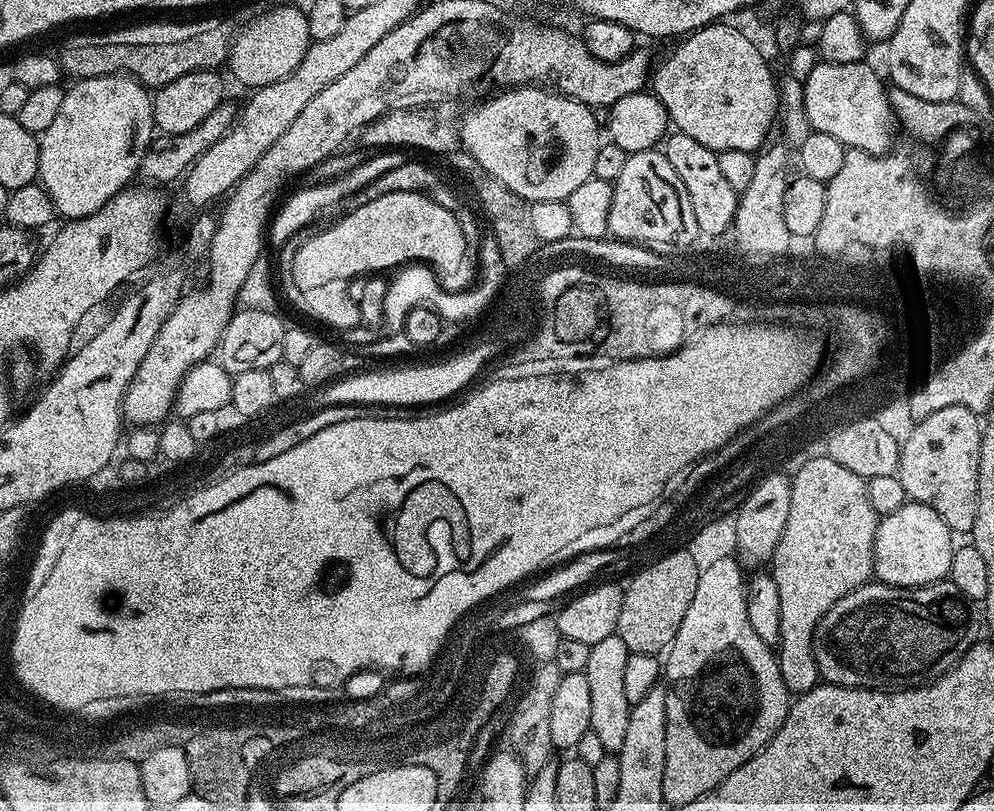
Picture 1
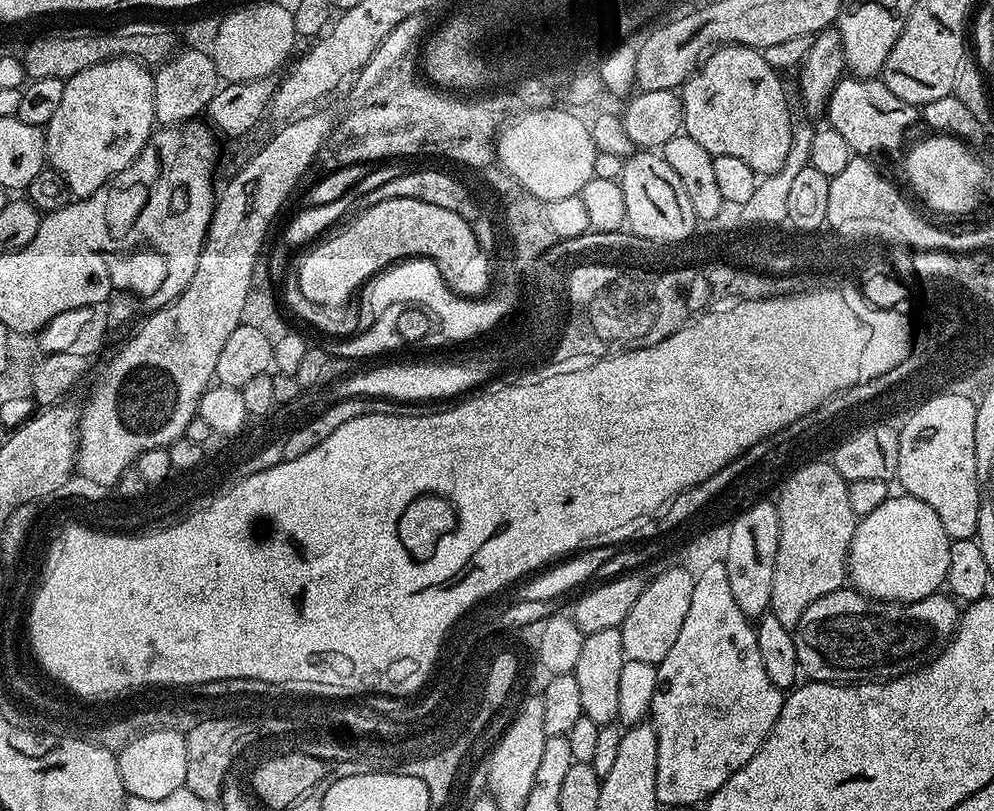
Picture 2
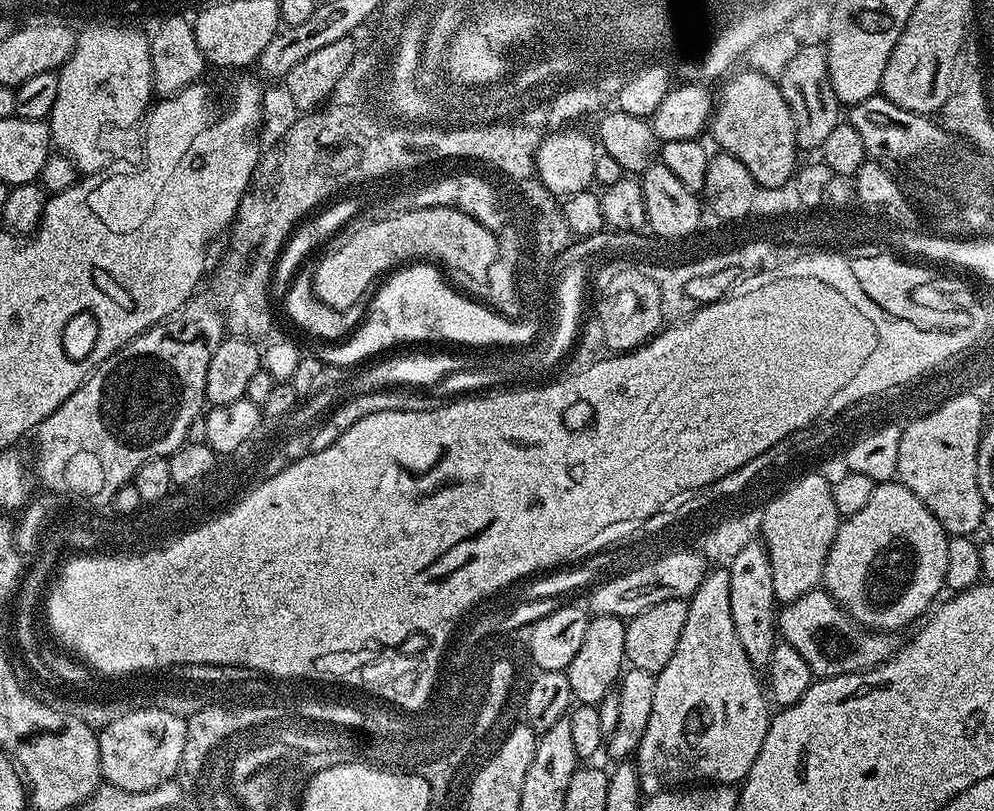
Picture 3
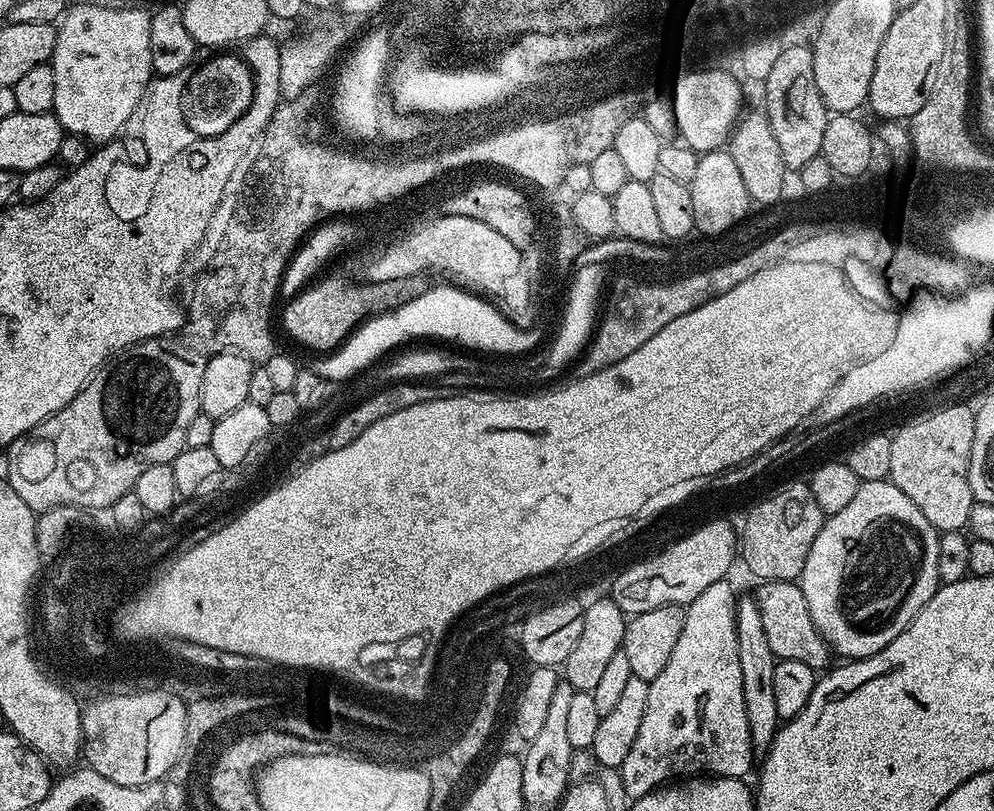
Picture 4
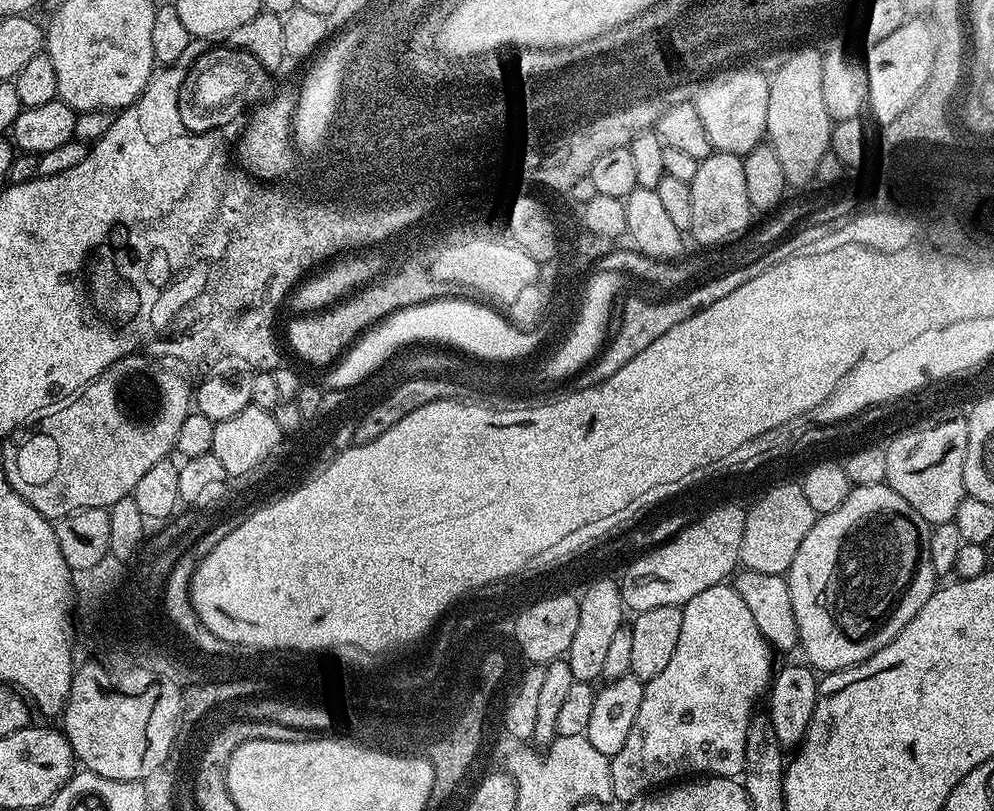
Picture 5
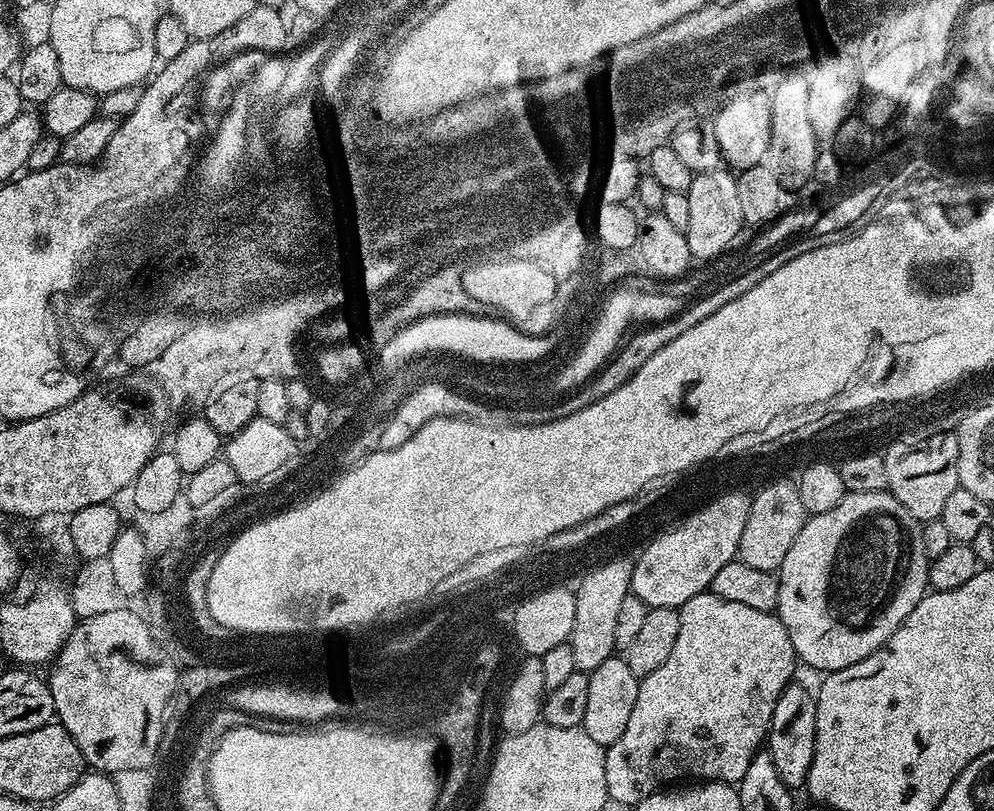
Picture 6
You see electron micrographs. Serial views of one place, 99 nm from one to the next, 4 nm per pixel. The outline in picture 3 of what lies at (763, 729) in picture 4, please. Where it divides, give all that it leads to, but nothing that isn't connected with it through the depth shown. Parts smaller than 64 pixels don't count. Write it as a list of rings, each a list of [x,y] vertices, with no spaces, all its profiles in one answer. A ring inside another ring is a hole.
[[[759,539],[750,540],[735,555],[727,570],[730,574],[730,618],[734,618],[734,634],[738,634],[738,642],[742,642],[742,650],[746,650],[746,658],[750,658],[752,667],[757,670],[767,669],[771,652],[778,643],[778,601],[774,594],[774,578],[770,574],[770,558],[763,543]]]

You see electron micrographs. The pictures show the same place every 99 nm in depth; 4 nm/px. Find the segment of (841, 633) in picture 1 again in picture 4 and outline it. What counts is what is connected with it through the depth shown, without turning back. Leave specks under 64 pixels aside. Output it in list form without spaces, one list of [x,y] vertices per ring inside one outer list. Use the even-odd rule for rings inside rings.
[[[766,580],[759,587],[760,589],[755,589],[754,595],[758,602],[758,611],[762,613],[766,642],[770,642],[770,650],[774,650],[777,661],[790,659],[804,662],[815,670],[827,669],[830,649],[828,643],[820,637],[818,626],[814,626],[810,618],[806,594],[802,594],[799,583],[791,580]]]

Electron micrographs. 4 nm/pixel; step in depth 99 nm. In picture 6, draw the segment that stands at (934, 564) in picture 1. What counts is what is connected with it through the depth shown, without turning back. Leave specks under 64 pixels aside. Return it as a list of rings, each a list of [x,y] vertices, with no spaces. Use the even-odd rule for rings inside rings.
[[[887,490],[874,494],[849,492],[844,495],[842,502],[838,502],[838,506],[834,506],[834,510],[826,510],[826,514],[808,516],[805,519],[802,530],[798,530],[798,538],[794,538],[794,546],[790,546],[786,558],[782,558],[782,566],[778,570],[780,585],[776,603],[776,612],[782,626],[786,626],[786,634],[790,634],[790,642],[796,651],[796,659],[801,665],[809,664],[810,667],[817,668],[820,674],[837,672],[846,666],[854,666],[858,662],[862,662],[862,658],[877,652],[888,641],[890,634],[894,634],[894,630],[898,630],[898,626],[902,626],[902,622],[908,617],[910,610],[914,610],[914,606],[918,606],[918,602],[930,588],[928,582],[930,561],[922,546],[923,533],[921,521],[916,520],[914,514],[910,514],[910,510],[906,510],[906,506],[902,506],[902,502],[898,502],[898,498],[894,498]]]

